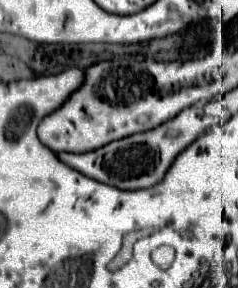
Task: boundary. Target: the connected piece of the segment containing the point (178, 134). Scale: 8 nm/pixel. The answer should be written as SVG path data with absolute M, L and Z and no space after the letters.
M211 100L205 102L197 102L189 108L185 108L181 114L177 114L175 118L163 122L157 128L139 132L139 134L131 134L127 138L109 142L93 152L83 152L83 154L71 154L71 152L61 152L57 154L61 162L65 162L67 166L79 170L81 174L115 186L119 190L143 190L143 188L151 188L155 184L159 184L163 180L163 176L167 174L167 170L171 168L173 160L193 142L197 140L205 130L209 130L215 124L221 124L219 118L205 114L205 106Z

